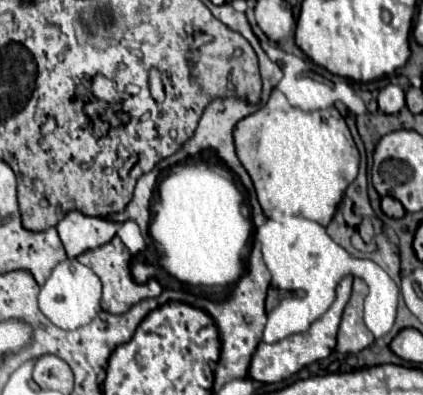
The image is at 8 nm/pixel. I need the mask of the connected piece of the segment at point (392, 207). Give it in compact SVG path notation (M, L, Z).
M383 197L383 199L381 199L381 209L383 209L383 213L389 215L389 217L403 217L403 215L405 215L403 205L401 205L395 197Z

